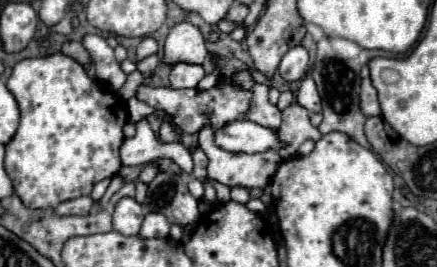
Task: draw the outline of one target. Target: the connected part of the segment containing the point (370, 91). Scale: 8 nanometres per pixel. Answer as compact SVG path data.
M362 79L362 93L360 93L360 107L364 115L380 115L378 91L374 89L370 79Z

